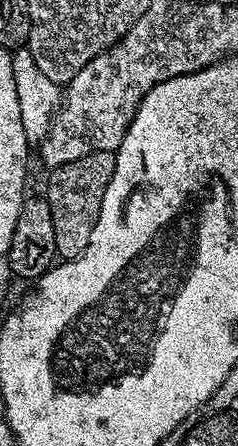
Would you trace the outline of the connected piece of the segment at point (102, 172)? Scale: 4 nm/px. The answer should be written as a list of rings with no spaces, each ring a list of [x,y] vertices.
[[[89,153],[49,170],[50,182],[46,185],[44,196],[48,207],[52,207],[52,228],[56,230],[56,251],[61,260],[81,257],[88,247],[96,219],[100,219],[104,191],[108,191],[113,174],[114,153]]]

